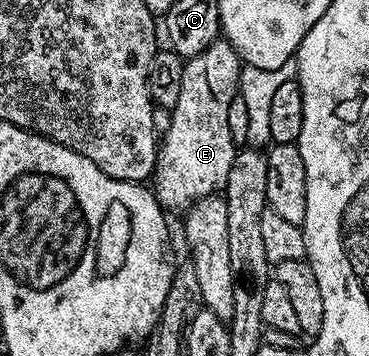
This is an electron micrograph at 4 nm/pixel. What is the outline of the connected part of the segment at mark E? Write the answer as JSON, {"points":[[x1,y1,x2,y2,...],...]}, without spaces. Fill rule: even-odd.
{"points":[[223,38,185,63,182,94,171,109,170,130,158,144,154,195,161,208,187,210,223,189,238,151,230,134,230,102,238,95,241,69,235,46]]}

